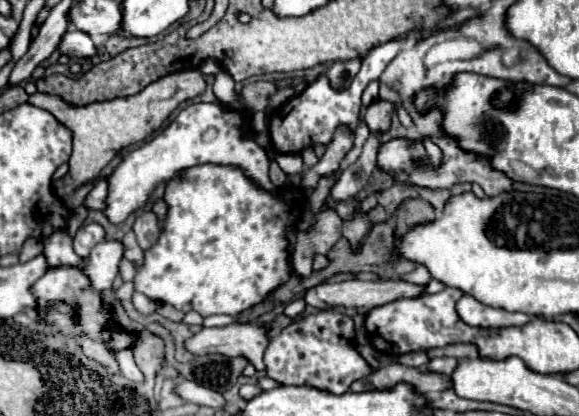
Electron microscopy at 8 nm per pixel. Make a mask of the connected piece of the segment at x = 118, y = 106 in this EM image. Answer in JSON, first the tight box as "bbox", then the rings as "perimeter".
{"bbox":[28,70,206,198],"perimeter":[[[182,70],[172,72],[170,76],[164,76],[162,80],[156,80],[154,84],[148,84],[142,92],[126,98],[114,98],[110,102],[94,102],[88,106],[70,106],[58,96],[48,94],[32,94],[28,102],[34,102],[36,106],[46,108],[60,124],[64,124],[72,132],[72,156],[70,156],[70,170],[64,178],[54,182],[54,194],[58,198],[72,194],[82,184],[90,182],[98,172],[114,158],[114,154],[120,148],[126,148],[130,144],[146,140],[152,132],[156,132],[176,110],[184,100],[190,100],[198,94],[202,94],[206,88],[204,78],[196,70]]]}

